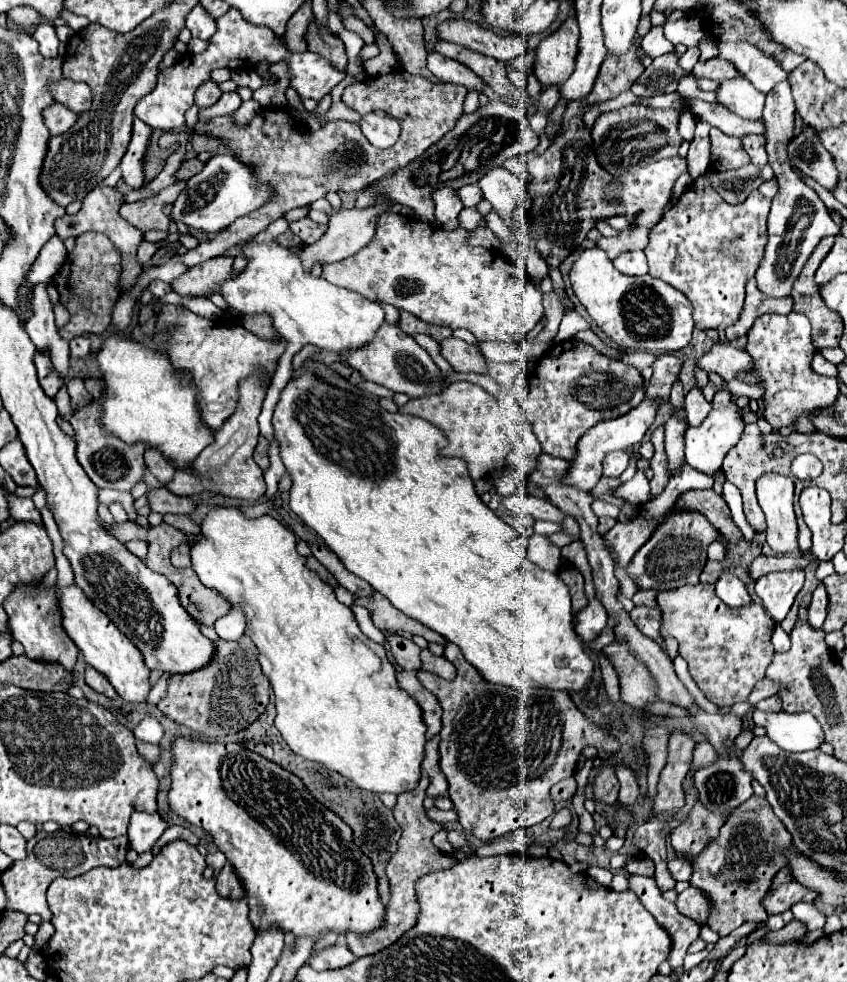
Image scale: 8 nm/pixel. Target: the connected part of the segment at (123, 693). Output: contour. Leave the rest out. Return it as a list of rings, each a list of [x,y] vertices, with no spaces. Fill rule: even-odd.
[[[78,586],[60,588],[60,610],[62,610],[62,626],[66,634],[74,640],[74,644],[84,654],[86,662],[102,672],[108,682],[114,686],[118,696],[132,704],[142,704],[150,692],[150,668],[146,668],[142,660],[142,652],[108,620],[104,612],[94,608],[94,604],[86,598],[86,594]]]

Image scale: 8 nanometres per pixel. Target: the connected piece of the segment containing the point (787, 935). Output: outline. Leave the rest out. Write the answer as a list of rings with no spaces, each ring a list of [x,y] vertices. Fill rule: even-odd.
[[[794,918],[786,928],[776,930],[776,932],[768,932],[766,934],[766,942],[770,942],[770,944],[784,944],[784,942],[790,942],[790,940],[802,940],[804,934],[806,934],[804,922]]]

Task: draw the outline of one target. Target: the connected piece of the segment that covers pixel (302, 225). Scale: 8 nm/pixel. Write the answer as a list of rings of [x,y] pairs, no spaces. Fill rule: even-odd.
[[[308,216],[302,220],[296,220],[290,224],[290,230],[302,240],[302,244],[314,244],[322,234],[327,230],[327,225],[312,222]]]

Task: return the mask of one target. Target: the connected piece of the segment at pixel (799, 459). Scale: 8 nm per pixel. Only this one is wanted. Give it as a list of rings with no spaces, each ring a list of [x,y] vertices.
[[[800,454],[792,460],[792,474],[802,480],[812,480],[822,472],[822,462],[814,454]]]

